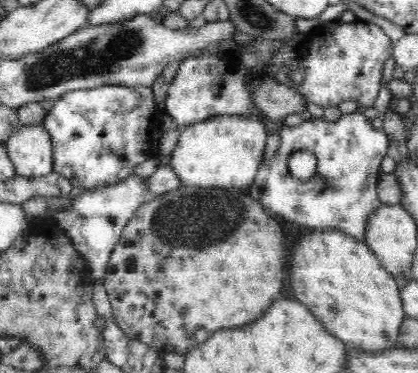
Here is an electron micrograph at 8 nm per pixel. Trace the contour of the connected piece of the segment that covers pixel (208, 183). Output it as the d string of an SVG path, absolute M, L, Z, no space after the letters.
M215 116L201 122L186 125L169 166L183 185L200 187L247 187L253 184L263 161L269 131L263 119L251 116Z

